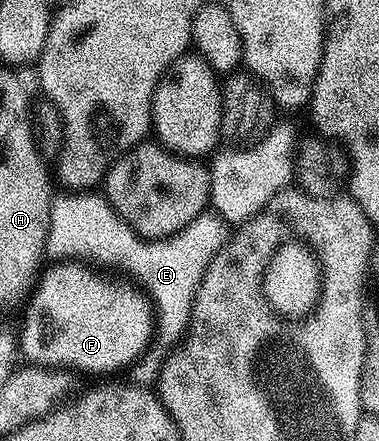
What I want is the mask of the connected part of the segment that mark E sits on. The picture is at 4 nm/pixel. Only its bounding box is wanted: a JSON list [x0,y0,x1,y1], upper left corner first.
[47,194,230,344]

